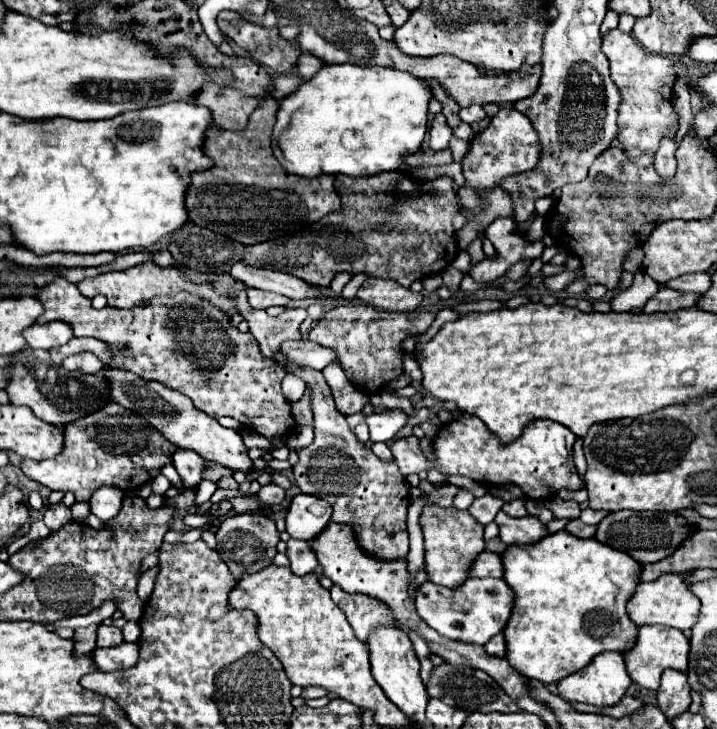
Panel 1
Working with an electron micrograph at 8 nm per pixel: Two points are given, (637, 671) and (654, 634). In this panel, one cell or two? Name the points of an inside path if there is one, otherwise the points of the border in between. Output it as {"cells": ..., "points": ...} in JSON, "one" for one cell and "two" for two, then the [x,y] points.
{"cells":"one","points":[[658,659]]}

